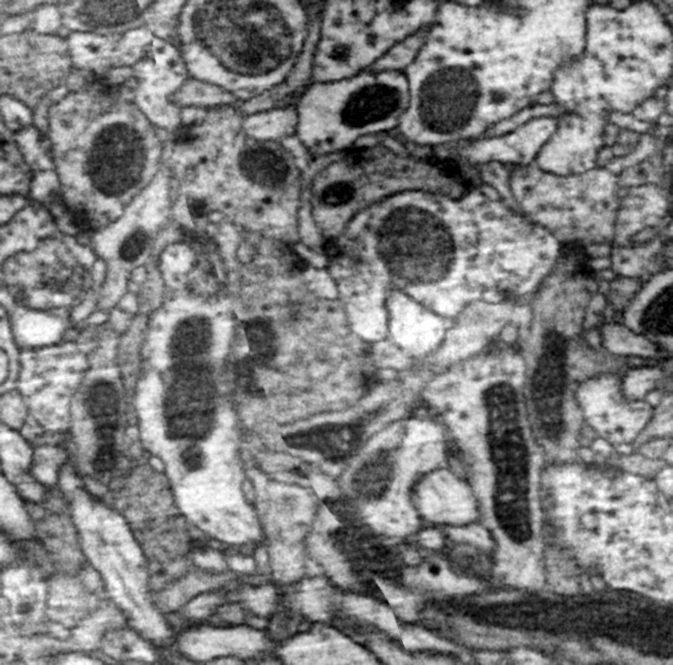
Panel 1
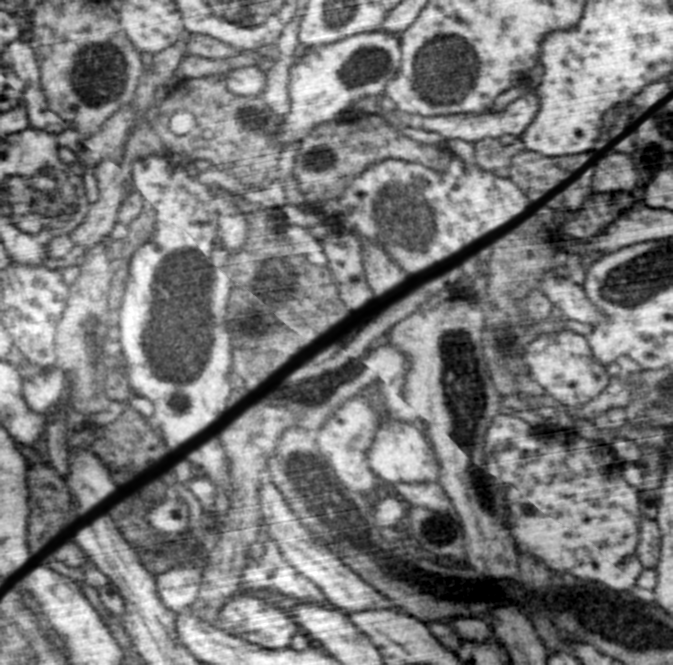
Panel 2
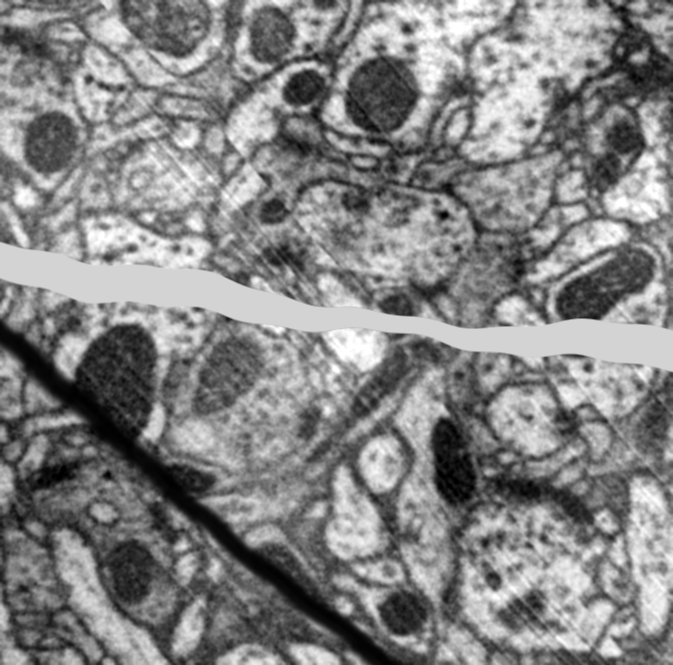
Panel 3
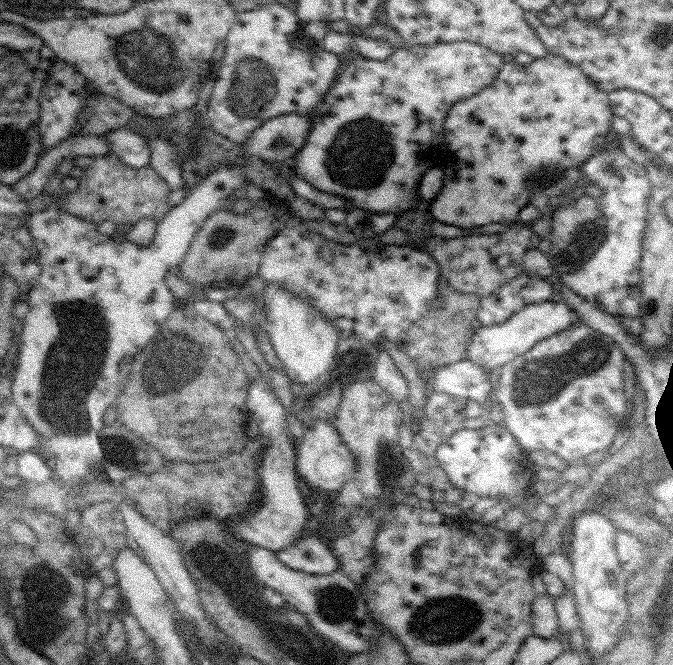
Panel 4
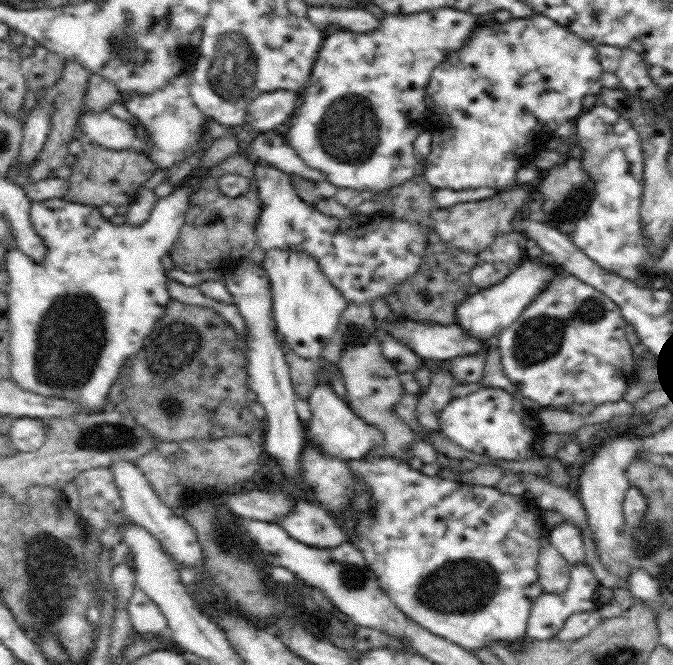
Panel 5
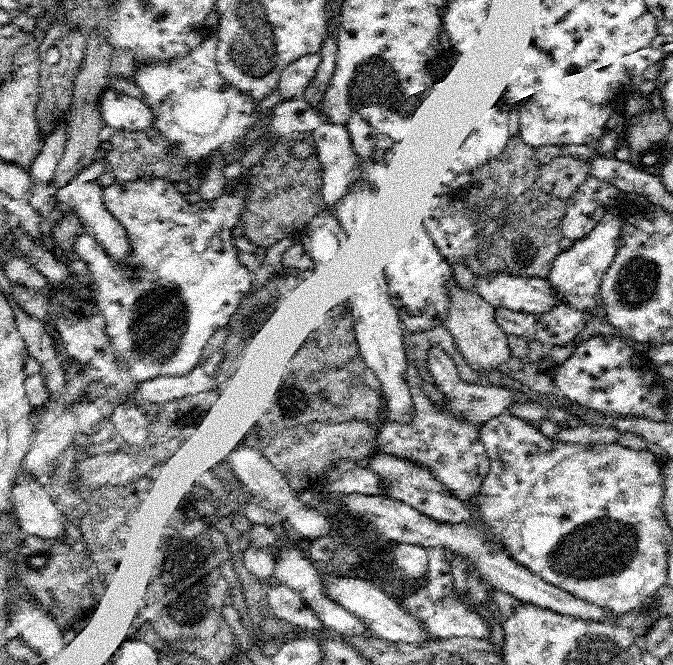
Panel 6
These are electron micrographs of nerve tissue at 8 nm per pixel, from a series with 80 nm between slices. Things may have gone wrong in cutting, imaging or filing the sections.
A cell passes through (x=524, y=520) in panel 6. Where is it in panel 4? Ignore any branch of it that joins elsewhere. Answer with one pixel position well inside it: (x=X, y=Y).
(x=458, y=594)

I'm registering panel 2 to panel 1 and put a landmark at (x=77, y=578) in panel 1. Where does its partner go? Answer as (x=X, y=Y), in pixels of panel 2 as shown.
(x=55, y=513)

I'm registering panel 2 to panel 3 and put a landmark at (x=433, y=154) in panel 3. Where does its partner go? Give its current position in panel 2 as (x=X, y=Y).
(x=495, y=135)

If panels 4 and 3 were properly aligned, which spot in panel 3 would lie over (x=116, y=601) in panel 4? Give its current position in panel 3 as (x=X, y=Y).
(x=204, y=559)

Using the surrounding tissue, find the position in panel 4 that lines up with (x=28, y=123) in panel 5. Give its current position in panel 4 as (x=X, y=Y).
(x=40, y=131)

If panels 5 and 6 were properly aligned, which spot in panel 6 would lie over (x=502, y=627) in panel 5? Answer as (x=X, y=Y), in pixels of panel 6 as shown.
(x=649, y=583)

